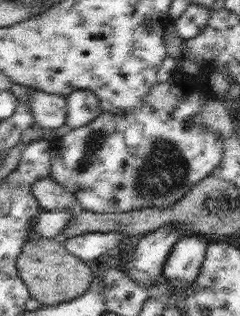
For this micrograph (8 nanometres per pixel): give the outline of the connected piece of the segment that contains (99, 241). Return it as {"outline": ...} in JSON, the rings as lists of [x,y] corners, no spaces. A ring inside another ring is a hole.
{"outline":[[[118,230],[111,231],[111,233],[89,231],[89,233],[83,233],[83,235],[69,237],[64,242],[69,252],[87,262],[101,257],[111,248],[119,247],[121,241],[126,237],[125,233]]]}

